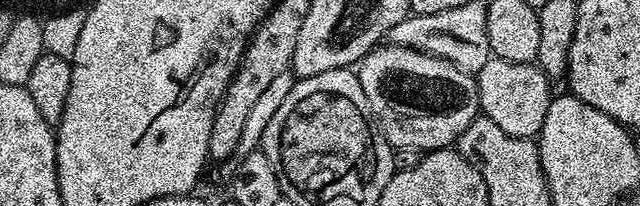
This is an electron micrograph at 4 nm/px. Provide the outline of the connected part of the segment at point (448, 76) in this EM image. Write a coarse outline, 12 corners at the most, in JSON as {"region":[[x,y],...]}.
{"region":[[388,44],[356,69],[386,142],[450,147],[476,75]]}

